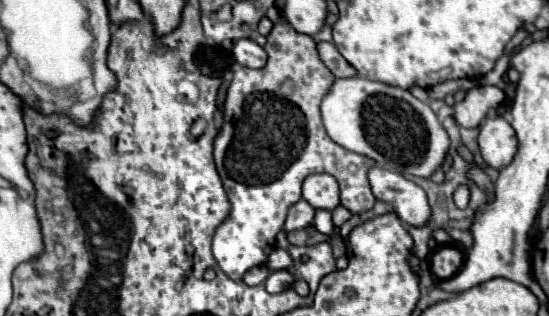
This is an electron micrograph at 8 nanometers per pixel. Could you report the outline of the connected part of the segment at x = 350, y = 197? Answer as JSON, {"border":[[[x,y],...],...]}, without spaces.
{"border":[[[275,22],[273,30],[267,34],[265,52],[269,60],[261,70],[249,70],[243,66],[235,68],[225,100],[225,120],[213,142],[213,160],[231,202],[229,218],[213,236],[213,256],[231,280],[241,280],[249,268],[265,264],[269,252],[275,248],[275,236],[283,230],[289,206],[301,200],[301,184],[309,174],[327,172],[335,176],[341,188],[341,206],[345,206],[351,214],[367,212],[375,204],[375,196],[367,180],[367,172],[375,166],[375,162],[335,144],[323,128],[319,104],[331,90],[335,76],[321,62],[317,42],[307,34],[299,34],[289,22]]]}

